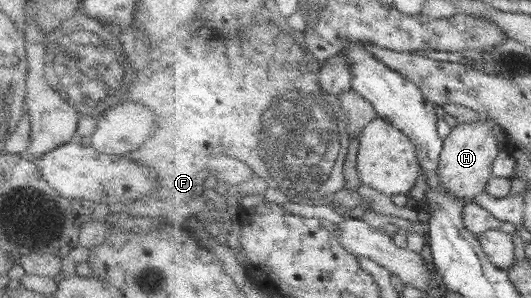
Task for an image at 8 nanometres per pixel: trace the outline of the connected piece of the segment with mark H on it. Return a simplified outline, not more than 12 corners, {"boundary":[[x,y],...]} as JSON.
{"boundary":[[491,119],[453,128],[441,156],[447,194],[472,203],[494,177]]}

